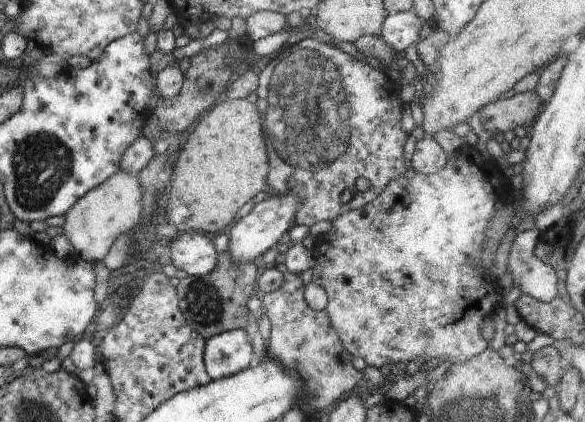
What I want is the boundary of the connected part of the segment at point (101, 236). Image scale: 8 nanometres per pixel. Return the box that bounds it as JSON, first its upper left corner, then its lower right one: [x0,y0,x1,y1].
[63,170,142,263]

